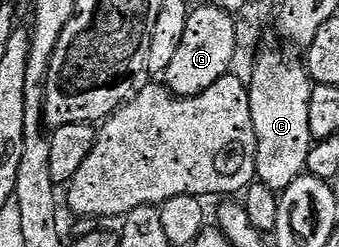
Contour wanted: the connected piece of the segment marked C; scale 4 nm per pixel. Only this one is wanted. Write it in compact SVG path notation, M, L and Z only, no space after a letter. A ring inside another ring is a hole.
M263 49L257 57L257 65L261 69L257 68L252 73L252 82L248 87L252 124L258 145L254 172L257 181L263 182L269 190L275 192L286 190L292 180L303 174L312 145L308 128L312 81L307 74L307 67L301 61L298 62L282 50Z

